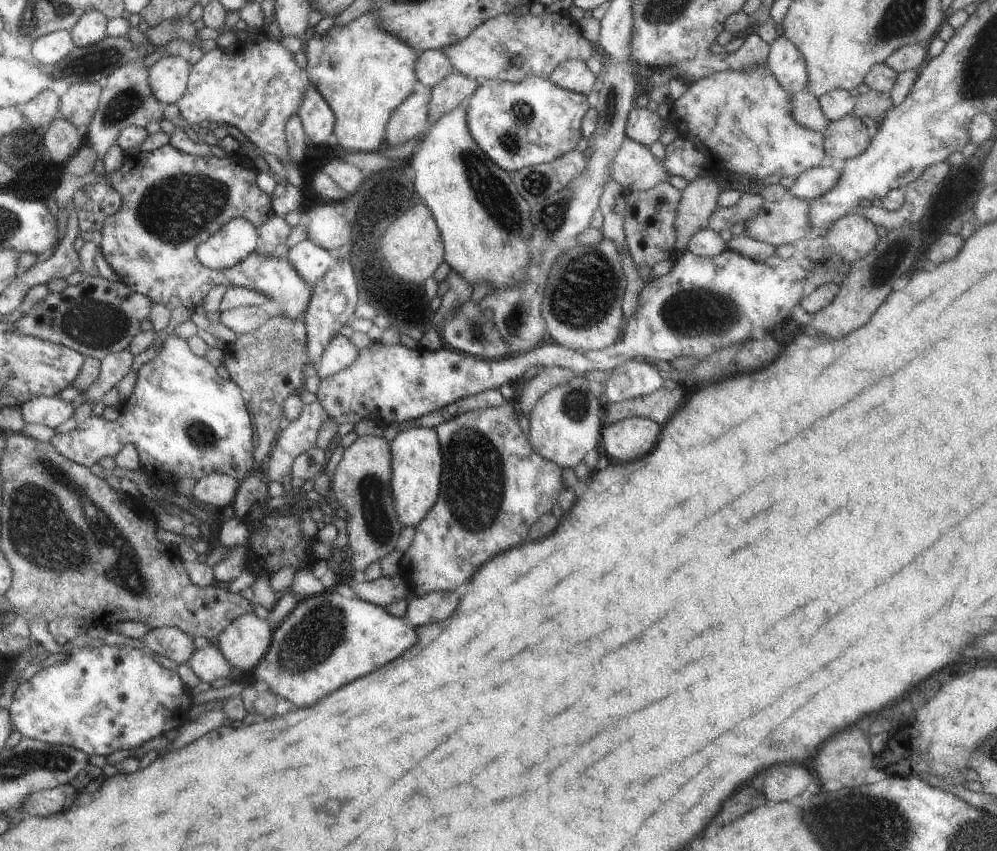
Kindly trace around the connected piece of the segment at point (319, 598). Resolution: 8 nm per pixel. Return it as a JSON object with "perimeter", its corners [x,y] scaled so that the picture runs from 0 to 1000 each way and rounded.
{"perimeter":[[[330,692],[321,698],[310,699],[275,739],[271,760],[255,785],[255,797],[265,799],[270,812],[275,813],[281,821],[293,825],[294,830],[311,830],[333,811],[355,799],[357,794],[383,785],[389,780],[391,773],[399,773],[405,764],[409,764],[417,754],[417,745],[413,737],[402,727],[403,725],[390,722],[383,712],[361,703],[345,703]]]}

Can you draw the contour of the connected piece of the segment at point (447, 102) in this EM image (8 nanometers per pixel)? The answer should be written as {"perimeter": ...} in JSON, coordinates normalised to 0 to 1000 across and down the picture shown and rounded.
{"perimeter":[[[458,83],[451,85],[432,105],[431,122],[429,122],[429,149],[447,132],[455,129],[461,120],[472,115],[479,106],[477,92]]]}

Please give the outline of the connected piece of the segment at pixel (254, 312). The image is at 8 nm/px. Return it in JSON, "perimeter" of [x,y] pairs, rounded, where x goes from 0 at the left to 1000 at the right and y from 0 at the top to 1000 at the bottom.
{"perimeter":[[[259,360],[237,361],[223,365],[220,373],[220,378],[238,394],[254,390],[269,376],[269,368]]]}

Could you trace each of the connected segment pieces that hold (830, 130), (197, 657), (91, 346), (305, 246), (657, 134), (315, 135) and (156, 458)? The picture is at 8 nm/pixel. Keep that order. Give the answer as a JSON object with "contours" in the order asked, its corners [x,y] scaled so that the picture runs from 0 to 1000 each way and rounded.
{"contours":[[[[853,134],[831,145],[824,157],[825,181],[840,193],[862,183],[873,167],[870,149]]],[[[211,754],[206,761],[196,764],[188,778],[186,786],[194,791],[202,801],[213,803],[219,799],[230,801],[231,799],[233,783],[221,767],[217,754]]],[[[97,322],[85,324],[80,334],[66,336],[62,343],[49,344],[40,357],[21,367],[22,371],[9,387],[20,395],[62,404],[85,420],[102,424],[108,416],[129,410],[152,360],[144,345],[132,343],[124,331],[109,331]]],[[[310,281],[293,289],[286,303],[293,308],[295,317],[309,331],[317,335],[329,317],[335,313],[339,303],[339,294],[325,293],[314,287]]],[[[636,122],[636,127],[630,134],[627,157],[629,162],[634,162],[637,167],[653,172],[661,165],[667,155],[667,139],[664,139],[658,132],[647,127],[642,127]]],[[[313,95],[307,101],[298,136],[309,167],[321,173],[333,173],[328,166],[335,154],[336,135]]],[[[173,391],[166,395],[160,415],[139,432],[132,463],[120,477],[119,489],[114,496],[91,488],[72,506],[55,510],[49,519],[61,536],[88,550],[101,538],[116,537],[126,522],[133,522],[140,536],[140,551],[150,559],[164,551],[180,563],[194,562],[199,565],[212,556],[224,556],[245,566],[249,555],[256,549],[255,505],[243,458],[231,445],[223,445],[218,432],[189,408],[187,398]]]]}

